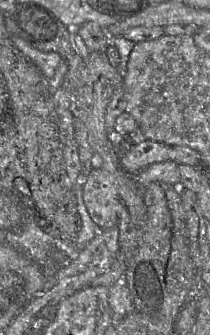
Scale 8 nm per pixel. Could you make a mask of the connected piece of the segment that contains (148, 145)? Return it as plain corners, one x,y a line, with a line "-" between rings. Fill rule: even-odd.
144,140
121,158
121,167
136,175
152,164
170,161
170,149
171,146
161,142

